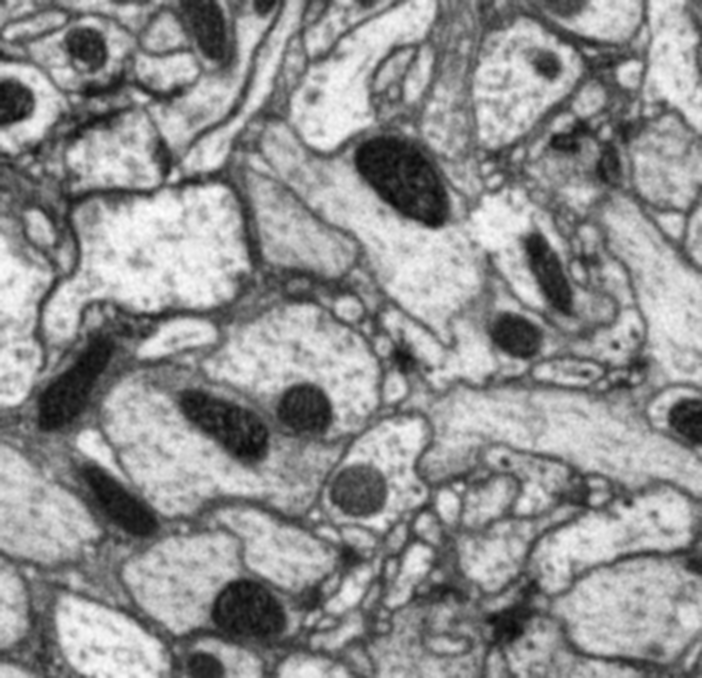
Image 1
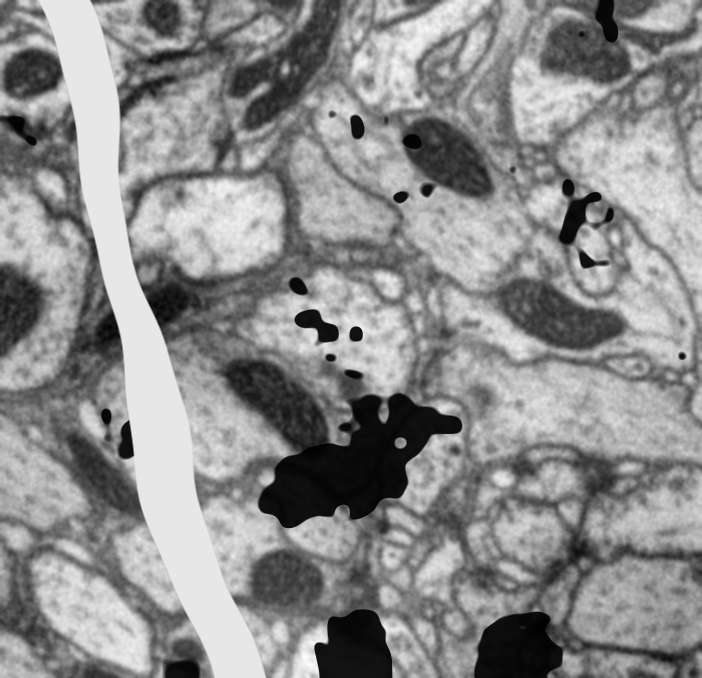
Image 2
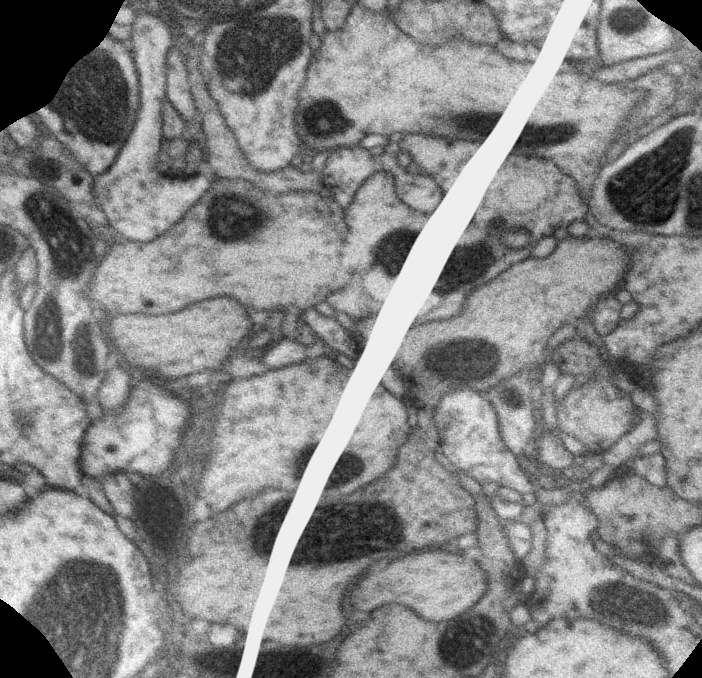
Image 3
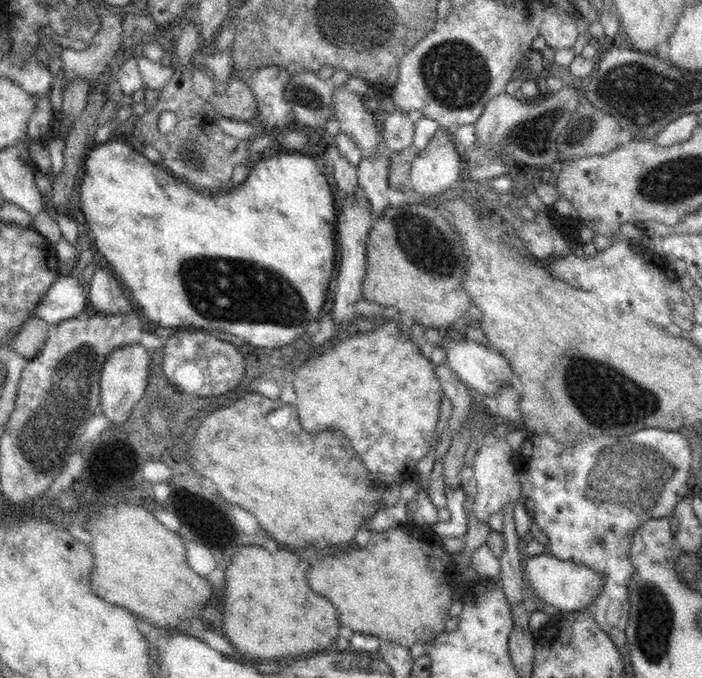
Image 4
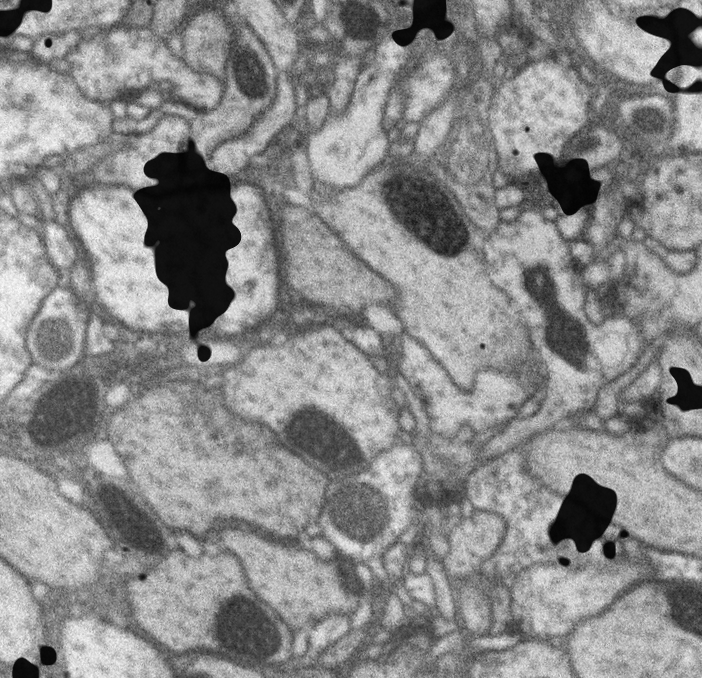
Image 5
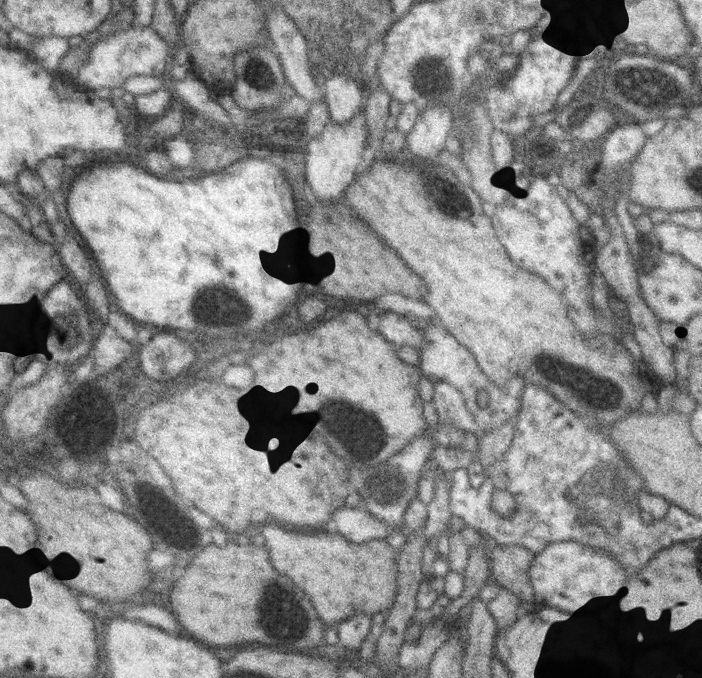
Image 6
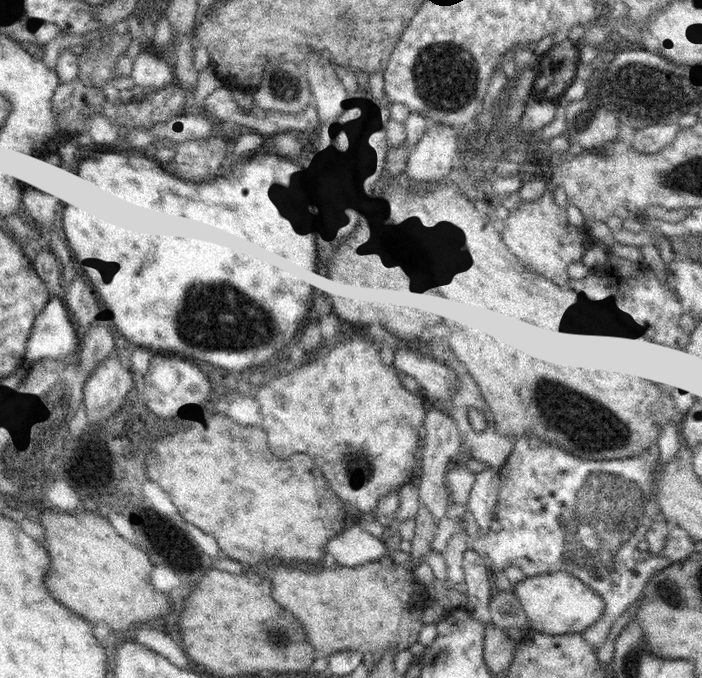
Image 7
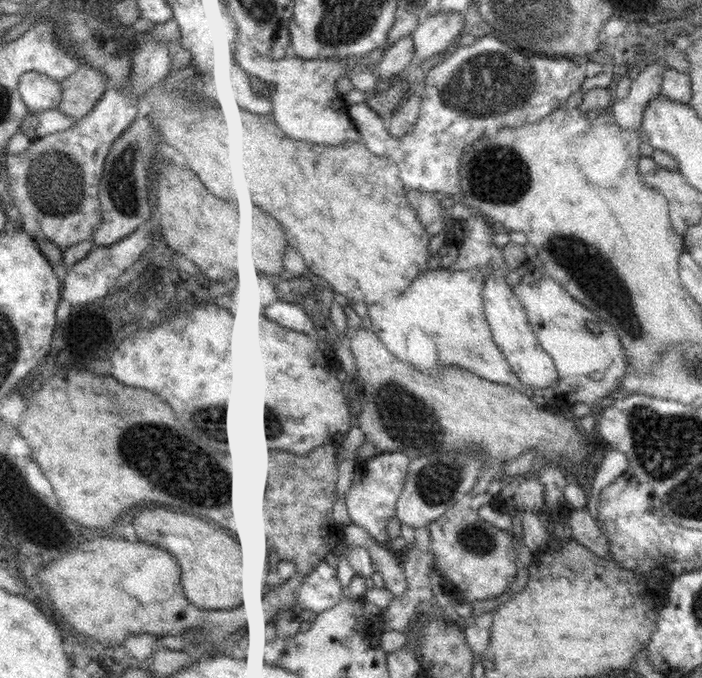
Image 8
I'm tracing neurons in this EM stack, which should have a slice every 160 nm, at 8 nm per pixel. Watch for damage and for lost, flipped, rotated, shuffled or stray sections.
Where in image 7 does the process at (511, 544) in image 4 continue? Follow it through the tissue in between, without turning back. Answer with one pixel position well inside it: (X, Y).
(482, 496)

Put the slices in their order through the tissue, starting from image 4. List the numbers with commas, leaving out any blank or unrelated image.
4, 7, 6, 5, 1, 2, 3, 8

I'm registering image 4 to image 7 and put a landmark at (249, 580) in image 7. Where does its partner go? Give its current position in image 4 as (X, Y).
(273, 552)

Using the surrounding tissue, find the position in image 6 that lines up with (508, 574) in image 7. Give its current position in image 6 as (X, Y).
(513, 552)

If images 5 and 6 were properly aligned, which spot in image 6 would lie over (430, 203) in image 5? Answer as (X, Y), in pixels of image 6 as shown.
(436, 178)

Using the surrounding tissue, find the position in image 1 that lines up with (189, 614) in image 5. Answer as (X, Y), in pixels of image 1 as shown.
(200, 601)

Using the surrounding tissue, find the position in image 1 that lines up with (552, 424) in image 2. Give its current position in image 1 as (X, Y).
(507, 434)

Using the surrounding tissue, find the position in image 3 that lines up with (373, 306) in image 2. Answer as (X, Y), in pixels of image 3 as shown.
(306, 375)

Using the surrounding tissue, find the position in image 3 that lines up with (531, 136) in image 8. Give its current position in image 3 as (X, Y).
(311, 69)

